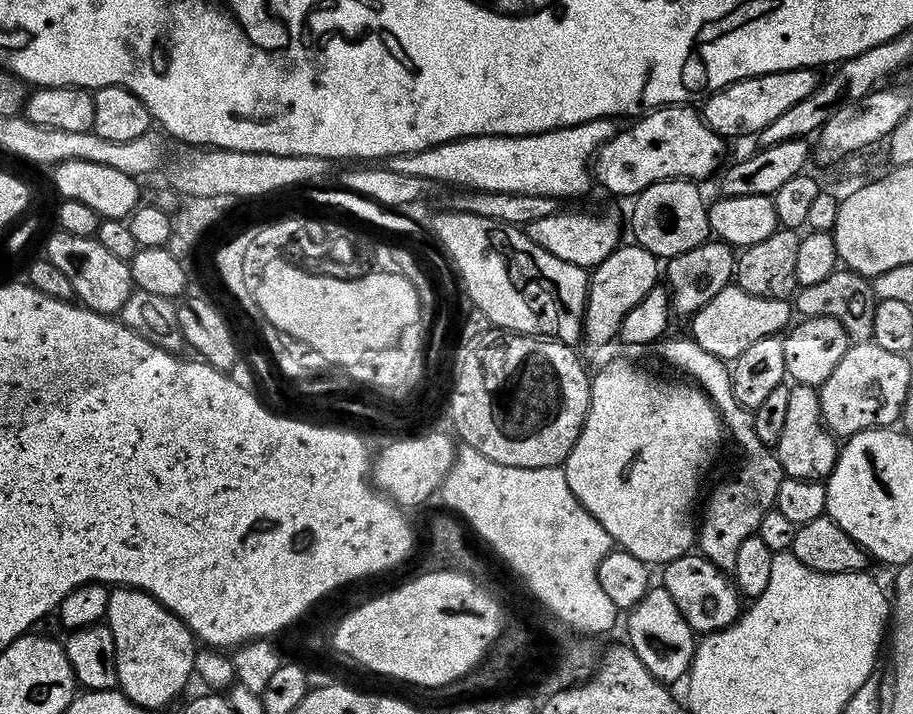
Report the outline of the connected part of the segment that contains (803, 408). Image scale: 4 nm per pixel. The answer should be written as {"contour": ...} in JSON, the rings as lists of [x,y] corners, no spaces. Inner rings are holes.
{"contour":[[[795,383],[791,387],[784,400],[786,403],[785,418],[774,446],[774,453],[778,457],[785,475],[803,480],[823,481],[824,478],[814,472],[814,466],[818,466],[818,452],[828,454],[828,448],[830,448],[833,460],[822,460],[822,462],[830,462],[831,468],[834,468],[839,456],[839,443],[823,422],[819,391],[810,384]]]}

